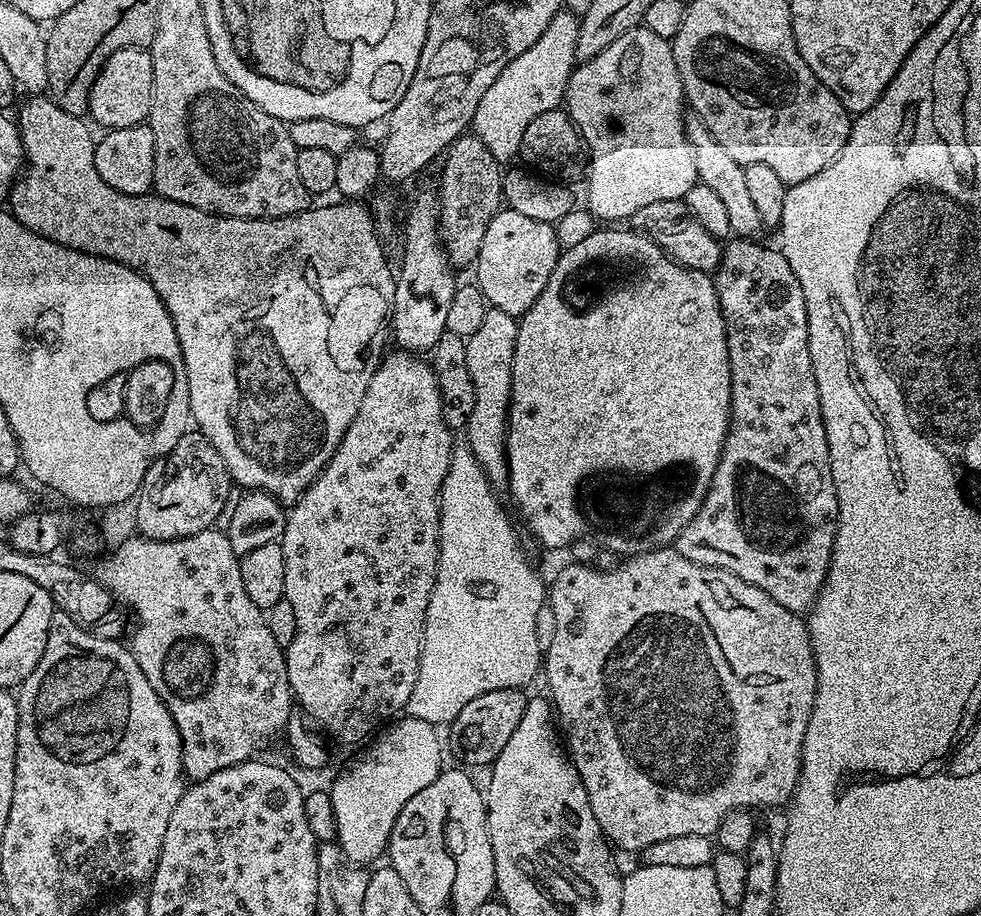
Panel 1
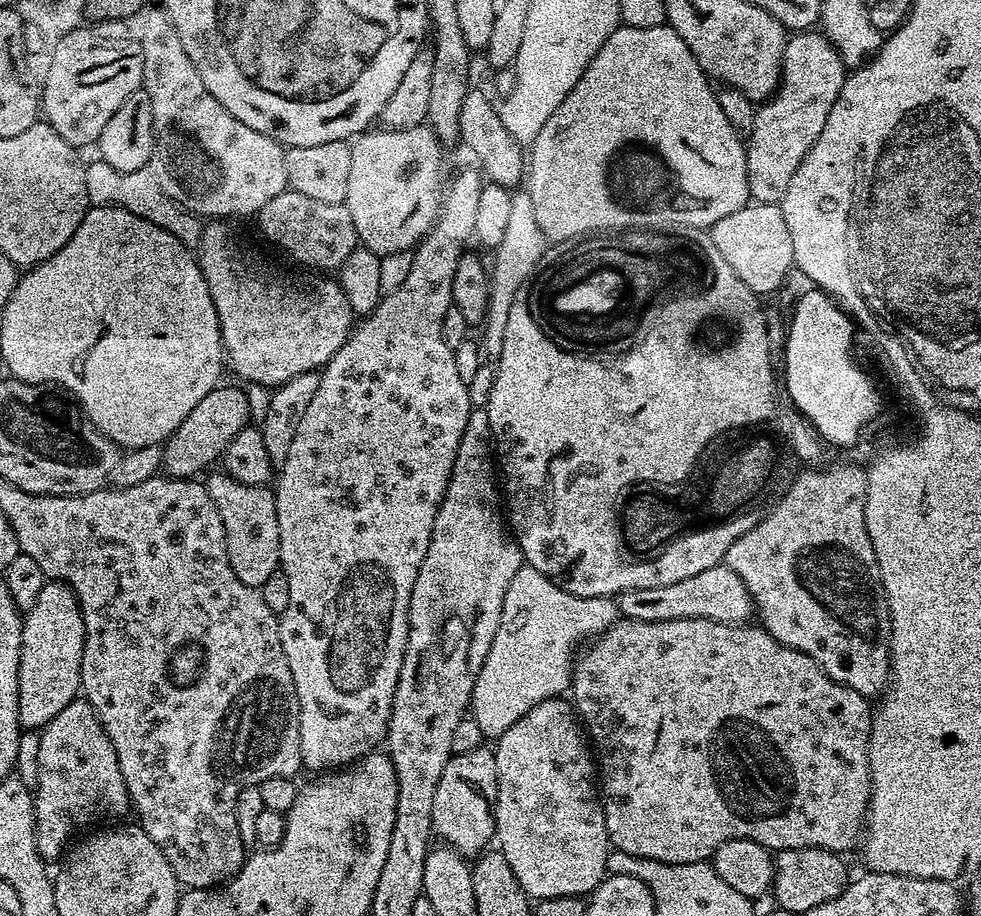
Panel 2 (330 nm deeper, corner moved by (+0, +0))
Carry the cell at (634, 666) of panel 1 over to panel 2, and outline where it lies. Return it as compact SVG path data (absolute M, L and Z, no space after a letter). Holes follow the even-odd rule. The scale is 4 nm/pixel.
M627 618L617 619L615 624L610 625L599 636L595 637L575 657L572 666L572 682L570 685L570 700L590 737L591 747L594 749L595 759L598 761L598 788L602 793L602 803L604 805L604 825L608 831L609 845L617 852L625 852L638 858L650 858L658 862L667 864L691 864L693 866L711 861L712 855L722 846L722 842L730 842L738 838L746 838L758 842L764 848L773 853L782 850L794 850L795 848L821 848L830 850L837 854L845 854L852 847L859 845L862 840L862 833L866 827L866 817L868 814L868 795L872 785L868 782L868 739L872 733L872 714L869 697L858 694L858 690L850 690L845 684L839 684L834 678L827 676L806 654L798 650L788 648L785 644L780 644L768 633L763 626L751 628L751 623L743 624L723 624L713 620L703 620L702 618L686 618L685 620L663 620L662 622L642 622L641 620L629 620Z

